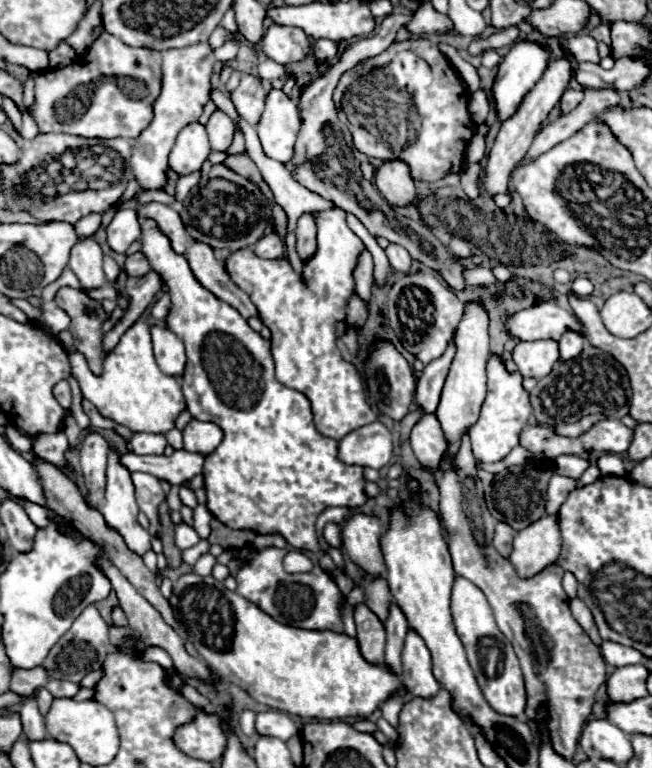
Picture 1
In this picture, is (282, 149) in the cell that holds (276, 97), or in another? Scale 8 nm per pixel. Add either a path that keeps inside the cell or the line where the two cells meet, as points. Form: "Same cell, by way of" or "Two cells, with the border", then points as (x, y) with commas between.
Same cell, by way of (277, 123)

